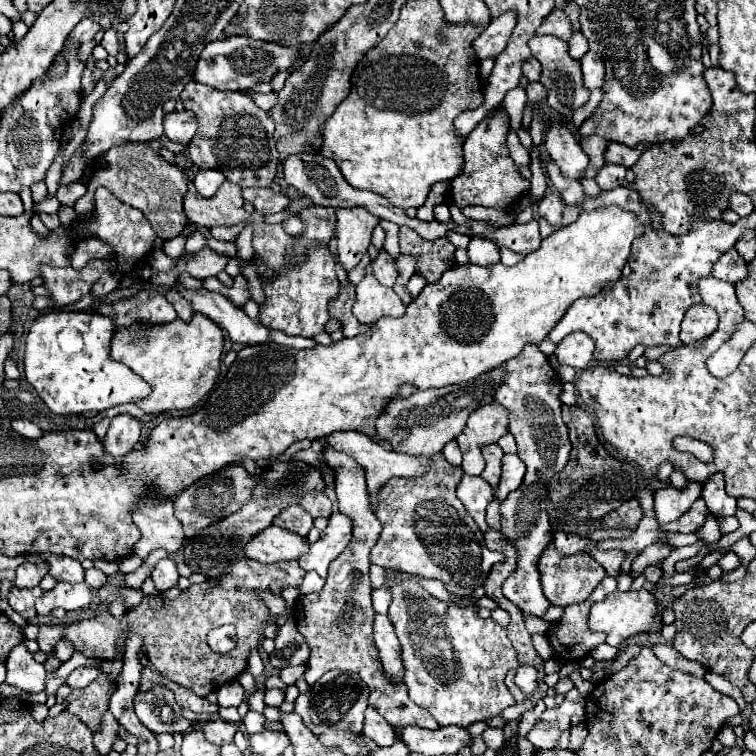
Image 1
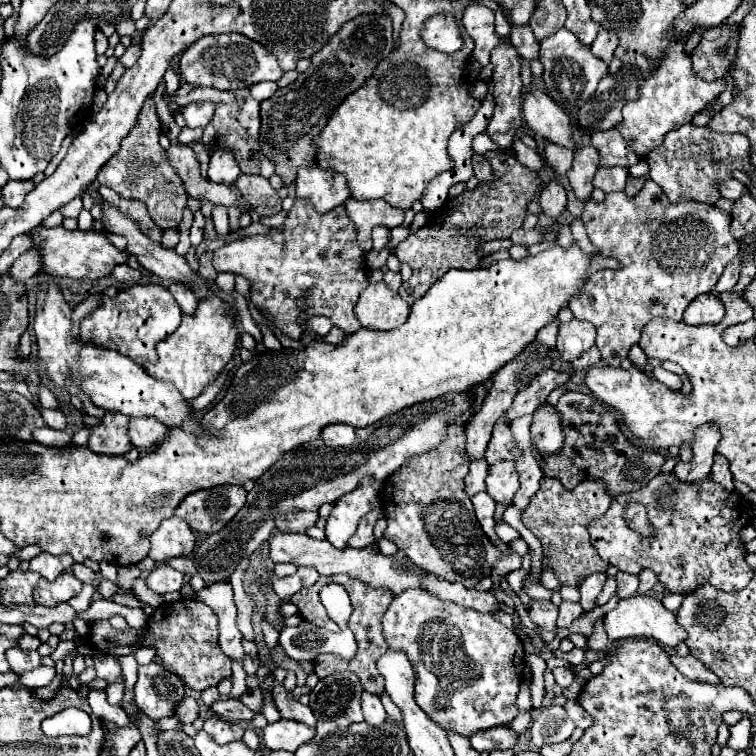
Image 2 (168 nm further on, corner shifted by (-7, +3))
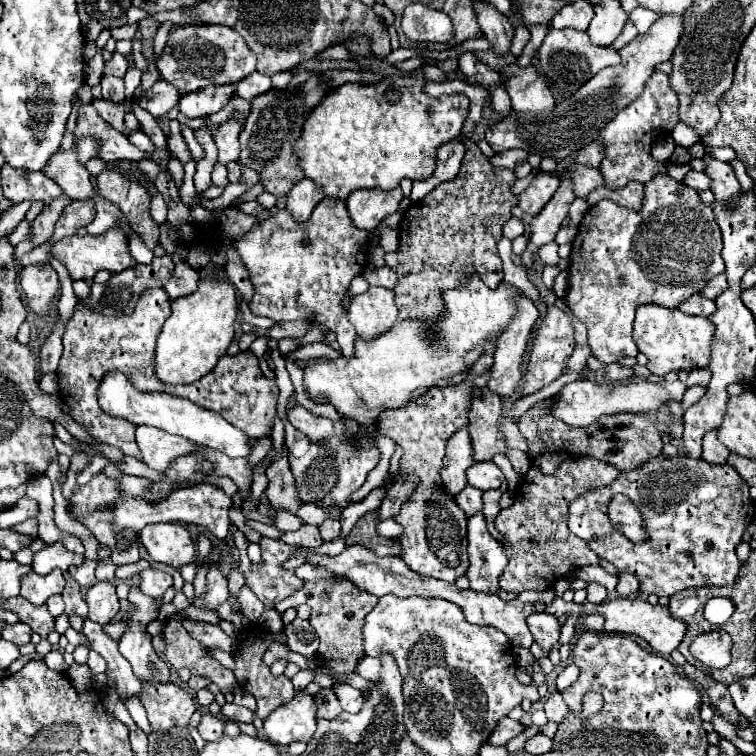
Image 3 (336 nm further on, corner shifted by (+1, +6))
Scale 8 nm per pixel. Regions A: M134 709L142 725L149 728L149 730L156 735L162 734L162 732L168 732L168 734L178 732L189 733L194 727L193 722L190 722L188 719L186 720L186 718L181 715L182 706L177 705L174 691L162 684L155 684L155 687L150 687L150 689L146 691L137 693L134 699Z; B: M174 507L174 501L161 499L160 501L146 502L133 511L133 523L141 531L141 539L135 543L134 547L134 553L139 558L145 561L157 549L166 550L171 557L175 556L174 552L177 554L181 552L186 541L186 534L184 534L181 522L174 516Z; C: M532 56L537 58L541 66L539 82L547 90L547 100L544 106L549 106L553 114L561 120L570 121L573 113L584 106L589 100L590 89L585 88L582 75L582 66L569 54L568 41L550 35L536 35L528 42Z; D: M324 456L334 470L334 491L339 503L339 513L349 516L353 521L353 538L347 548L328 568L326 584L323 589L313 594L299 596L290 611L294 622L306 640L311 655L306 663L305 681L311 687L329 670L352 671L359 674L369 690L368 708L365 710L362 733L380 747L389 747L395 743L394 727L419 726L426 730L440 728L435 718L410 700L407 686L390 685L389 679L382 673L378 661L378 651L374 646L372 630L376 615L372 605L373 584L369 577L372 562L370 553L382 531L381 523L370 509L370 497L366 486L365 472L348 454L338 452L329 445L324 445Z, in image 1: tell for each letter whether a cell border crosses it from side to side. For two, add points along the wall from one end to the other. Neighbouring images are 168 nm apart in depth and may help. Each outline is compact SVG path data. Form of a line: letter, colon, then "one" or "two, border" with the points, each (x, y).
A: one
B: one
C: one
D: two, border (368, 705), (372, 705), (393, 727)

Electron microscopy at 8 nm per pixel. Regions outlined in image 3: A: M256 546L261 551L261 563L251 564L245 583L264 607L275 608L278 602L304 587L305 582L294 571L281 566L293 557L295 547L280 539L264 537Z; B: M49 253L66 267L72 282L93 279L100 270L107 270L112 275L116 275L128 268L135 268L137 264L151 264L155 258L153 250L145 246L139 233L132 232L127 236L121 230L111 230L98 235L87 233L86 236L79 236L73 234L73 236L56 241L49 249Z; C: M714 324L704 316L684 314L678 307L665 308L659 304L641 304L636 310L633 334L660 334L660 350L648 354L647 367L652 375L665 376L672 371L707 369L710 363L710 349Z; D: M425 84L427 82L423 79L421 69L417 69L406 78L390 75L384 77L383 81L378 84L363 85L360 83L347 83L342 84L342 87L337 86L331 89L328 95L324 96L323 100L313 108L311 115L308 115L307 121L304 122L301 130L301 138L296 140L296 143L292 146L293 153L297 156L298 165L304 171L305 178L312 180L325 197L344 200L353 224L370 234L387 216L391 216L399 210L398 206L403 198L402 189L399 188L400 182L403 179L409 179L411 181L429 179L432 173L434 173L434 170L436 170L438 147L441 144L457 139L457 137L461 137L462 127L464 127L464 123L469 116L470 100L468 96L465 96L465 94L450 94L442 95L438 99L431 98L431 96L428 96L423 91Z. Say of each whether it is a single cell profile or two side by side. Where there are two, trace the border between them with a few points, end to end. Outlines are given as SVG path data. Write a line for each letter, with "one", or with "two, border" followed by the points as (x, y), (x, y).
A: one
B: two, border (128, 236), (128, 253), (138, 263)
C: one
D: two, border (398, 187), (396, 186), (390, 190), (379, 187), (356, 189), (345, 201)

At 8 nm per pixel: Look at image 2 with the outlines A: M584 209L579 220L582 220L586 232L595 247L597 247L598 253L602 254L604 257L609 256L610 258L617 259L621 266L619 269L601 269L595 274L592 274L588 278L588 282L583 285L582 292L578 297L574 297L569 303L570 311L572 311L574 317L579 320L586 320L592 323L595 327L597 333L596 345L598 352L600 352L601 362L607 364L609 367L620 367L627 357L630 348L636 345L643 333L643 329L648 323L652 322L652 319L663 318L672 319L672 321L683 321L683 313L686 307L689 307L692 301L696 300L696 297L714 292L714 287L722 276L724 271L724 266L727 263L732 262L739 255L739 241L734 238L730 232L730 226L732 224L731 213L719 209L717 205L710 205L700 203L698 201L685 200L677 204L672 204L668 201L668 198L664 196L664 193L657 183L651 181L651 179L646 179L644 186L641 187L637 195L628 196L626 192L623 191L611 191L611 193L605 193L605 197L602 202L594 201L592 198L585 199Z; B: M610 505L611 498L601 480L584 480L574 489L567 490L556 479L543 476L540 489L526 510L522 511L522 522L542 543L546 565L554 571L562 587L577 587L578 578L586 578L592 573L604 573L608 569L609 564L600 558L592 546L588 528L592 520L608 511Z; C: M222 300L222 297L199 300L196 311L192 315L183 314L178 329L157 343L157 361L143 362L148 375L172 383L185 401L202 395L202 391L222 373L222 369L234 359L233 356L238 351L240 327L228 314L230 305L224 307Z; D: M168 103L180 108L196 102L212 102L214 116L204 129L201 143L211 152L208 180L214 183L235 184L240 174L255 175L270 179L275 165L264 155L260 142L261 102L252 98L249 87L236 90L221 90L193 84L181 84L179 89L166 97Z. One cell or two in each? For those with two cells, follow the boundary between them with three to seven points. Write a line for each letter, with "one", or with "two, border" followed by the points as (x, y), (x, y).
A: one
B: one
C: one
D: two, border (211, 152), (217, 149), (228, 150), (233, 155), (241, 173)

